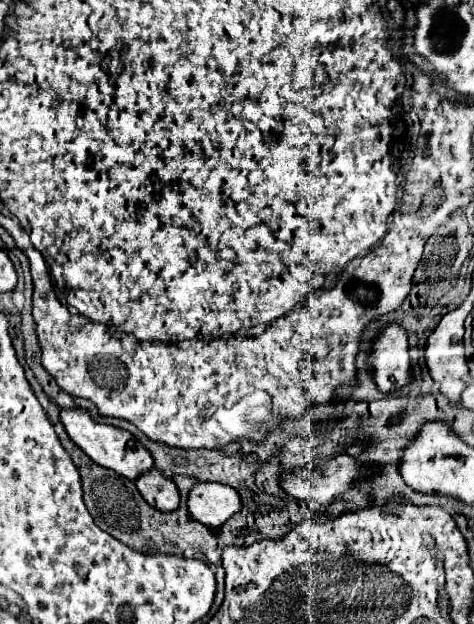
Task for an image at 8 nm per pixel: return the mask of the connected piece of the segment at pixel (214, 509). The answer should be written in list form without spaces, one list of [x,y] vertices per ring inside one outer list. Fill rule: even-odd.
[[[197,483],[187,501],[189,513],[203,525],[219,527],[233,517],[241,505],[241,497],[235,489],[223,483]]]

